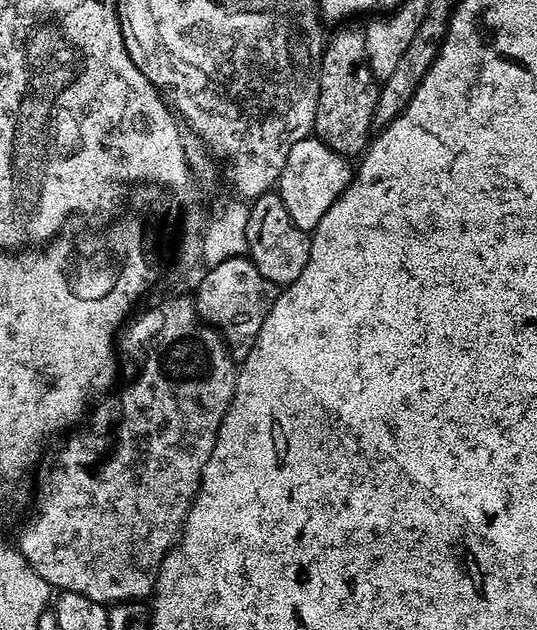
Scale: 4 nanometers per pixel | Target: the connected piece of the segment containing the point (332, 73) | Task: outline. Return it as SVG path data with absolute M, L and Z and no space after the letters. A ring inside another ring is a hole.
M363 31L348 32L345 36L334 37L333 40L331 37L324 45L318 75L320 101L316 107L315 139L330 146L330 150L340 156L359 157L367 149L374 132L372 120L380 92L378 81L368 65Z

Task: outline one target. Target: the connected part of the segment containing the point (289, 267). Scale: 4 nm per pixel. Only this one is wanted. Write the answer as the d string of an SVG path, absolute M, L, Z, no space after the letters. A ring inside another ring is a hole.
M273 190L262 194L248 204L246 218L247 259L258 266L258 274L269 280L274 286L287 286L306 270L306 262L310 258L312 241L305 229L294 226L294 218L282 202L279 191Z

